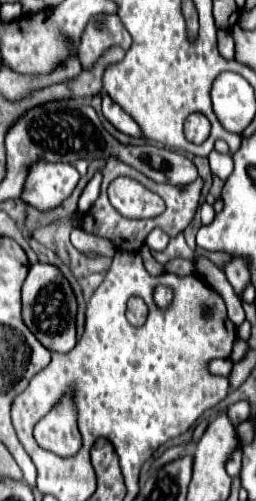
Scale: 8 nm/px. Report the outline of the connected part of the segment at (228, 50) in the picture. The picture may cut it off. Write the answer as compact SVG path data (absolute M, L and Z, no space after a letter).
M219 30L219 52L223 58L235 58L233 36L227 30Z

